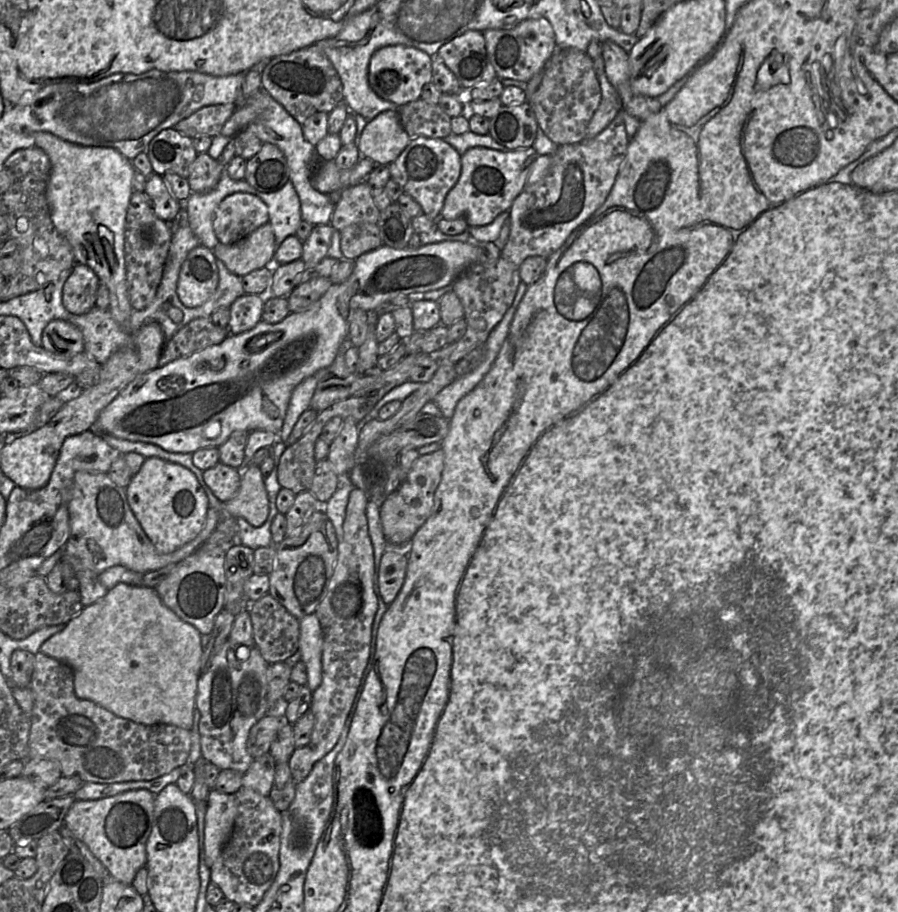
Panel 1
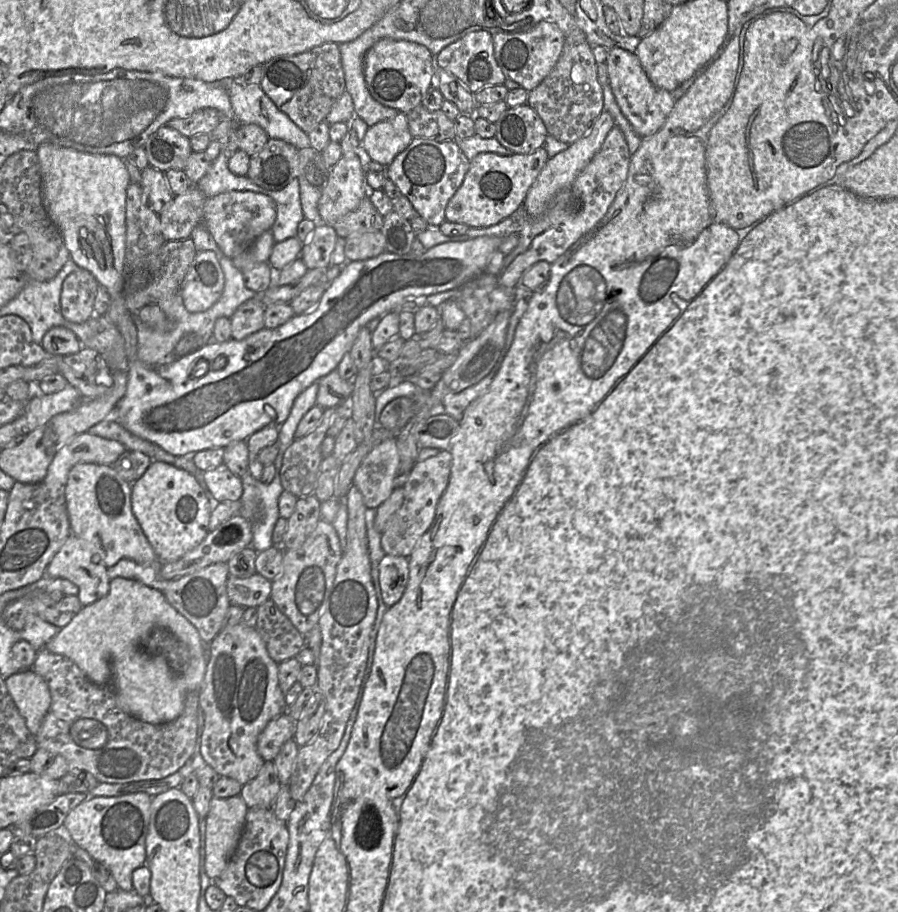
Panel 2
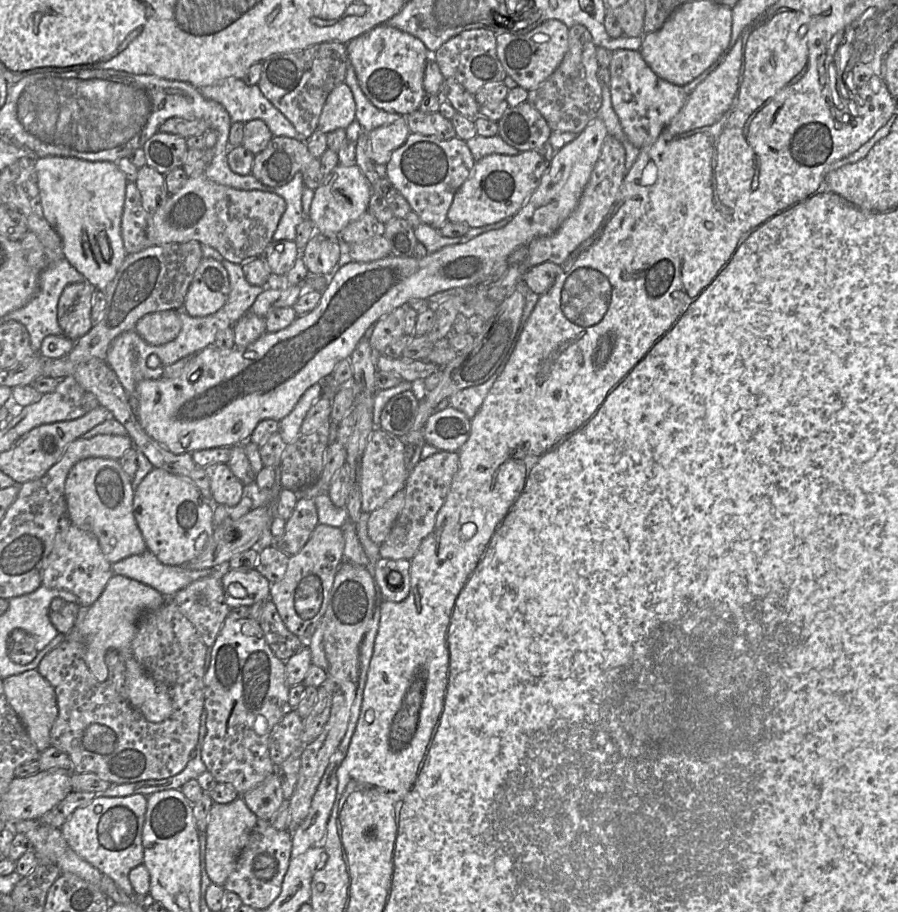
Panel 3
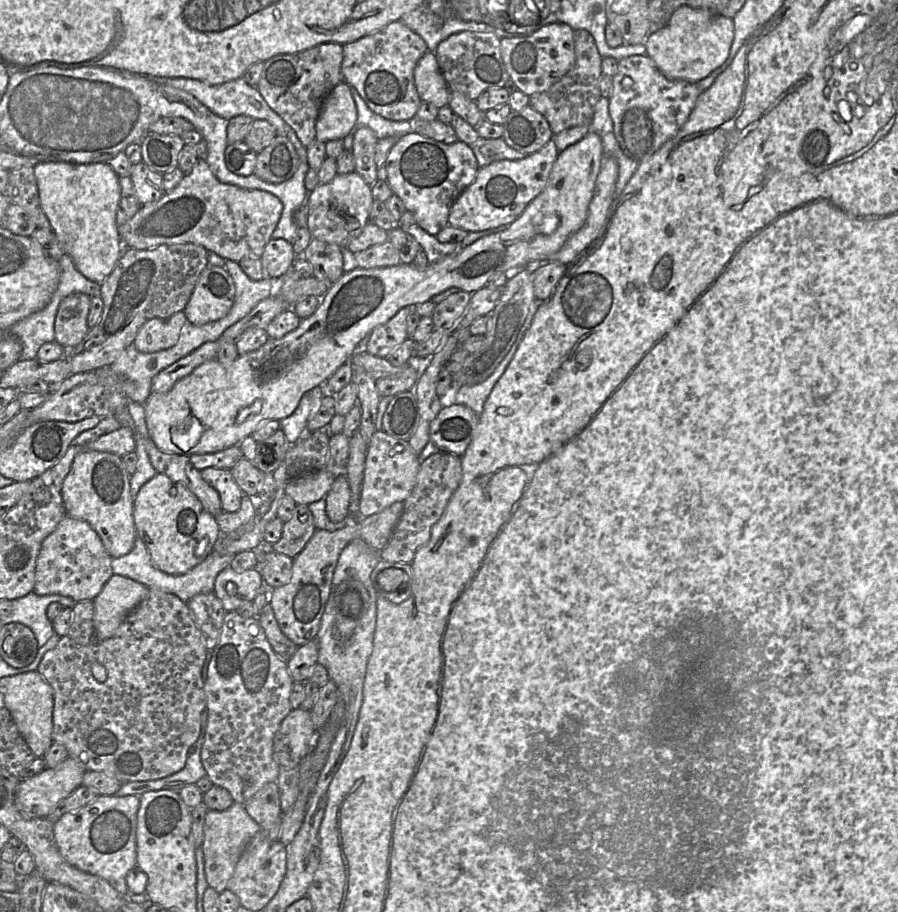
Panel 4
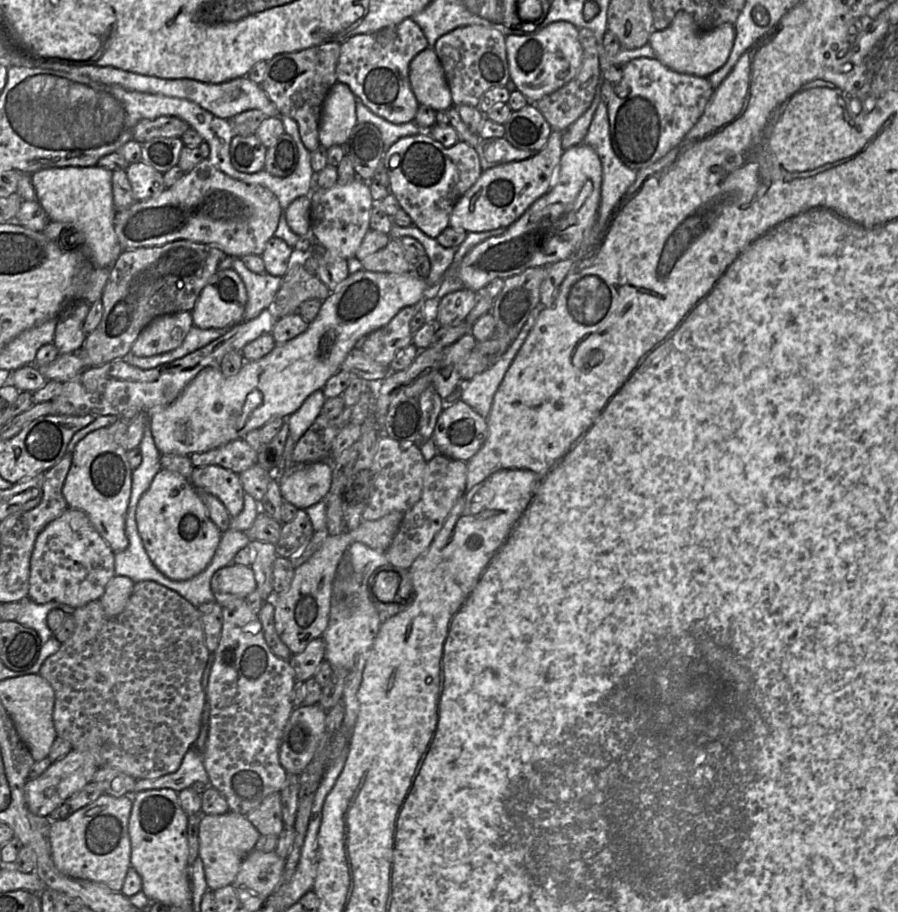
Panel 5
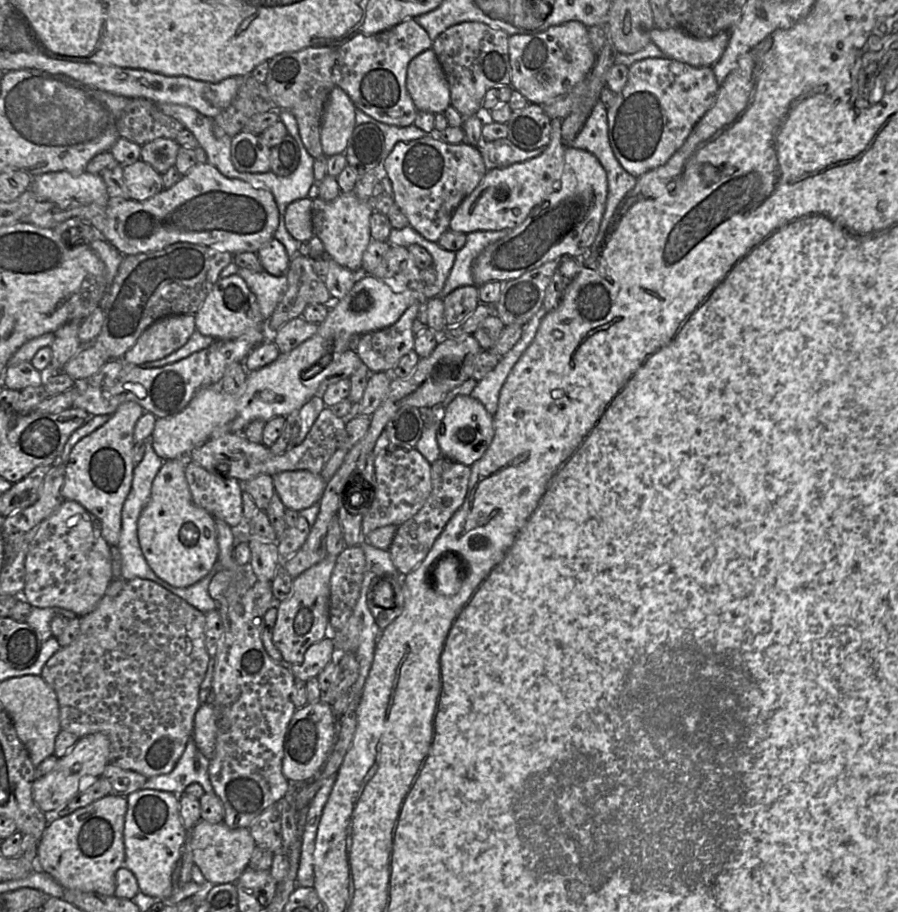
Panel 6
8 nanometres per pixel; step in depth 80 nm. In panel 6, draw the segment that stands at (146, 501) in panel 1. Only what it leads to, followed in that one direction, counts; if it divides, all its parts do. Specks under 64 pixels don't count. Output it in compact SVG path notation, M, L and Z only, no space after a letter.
M188 457L164 461L152 483L150 499L138 519L138 540L152 571L174 587L189 587L205 577L218 559L215 518L192 499L185 476Z

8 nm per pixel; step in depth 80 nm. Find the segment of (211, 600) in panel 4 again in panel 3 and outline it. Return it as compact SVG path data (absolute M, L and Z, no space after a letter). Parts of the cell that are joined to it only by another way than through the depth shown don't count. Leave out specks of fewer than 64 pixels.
M205 577L171 598L194 625L207 647L212 647L231 608L225 602L220 578Z

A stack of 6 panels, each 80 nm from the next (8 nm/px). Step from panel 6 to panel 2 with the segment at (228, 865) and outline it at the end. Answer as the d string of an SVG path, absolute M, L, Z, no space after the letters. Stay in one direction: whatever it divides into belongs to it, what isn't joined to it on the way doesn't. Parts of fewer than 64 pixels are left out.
M240 795L214 797L210 801L206 821L205 869L208 877L216 879L232 857L242 830L248 806Z

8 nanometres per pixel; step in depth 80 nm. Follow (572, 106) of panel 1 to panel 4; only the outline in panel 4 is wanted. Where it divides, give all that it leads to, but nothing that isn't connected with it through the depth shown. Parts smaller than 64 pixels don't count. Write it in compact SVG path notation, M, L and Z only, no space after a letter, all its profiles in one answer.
M584 29L574 30L574 67L548 90L529 96L530 106L545 117L553 134L566 129L590 124L601 96L601 61L593 36Z

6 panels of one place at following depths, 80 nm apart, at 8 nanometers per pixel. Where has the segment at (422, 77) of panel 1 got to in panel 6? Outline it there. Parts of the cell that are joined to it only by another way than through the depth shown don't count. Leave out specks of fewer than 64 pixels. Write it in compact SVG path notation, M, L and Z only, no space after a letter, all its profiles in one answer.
M406 19L376 34L356 34L336 49L333 81L347 93L354 106L367 115L385 124L410 126L418 109L406 86L408 65L432 44L426 30L414 19Z

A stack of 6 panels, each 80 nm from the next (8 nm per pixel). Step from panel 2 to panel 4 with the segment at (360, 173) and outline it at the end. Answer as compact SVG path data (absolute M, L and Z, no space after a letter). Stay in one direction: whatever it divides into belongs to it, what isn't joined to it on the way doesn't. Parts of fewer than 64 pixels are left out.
M356 171L337 174L330 182L320 183L308 193L307 228L313 238L347 247L369 222L373 201L371 186Z

